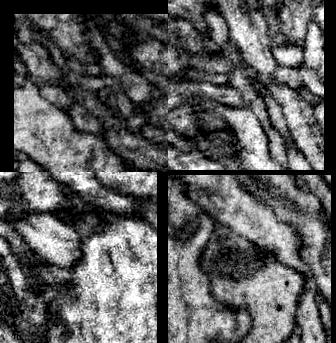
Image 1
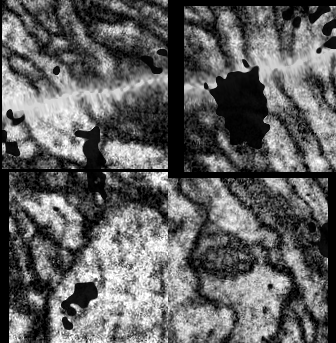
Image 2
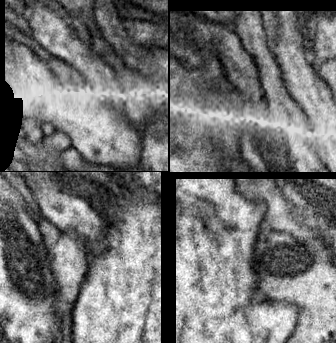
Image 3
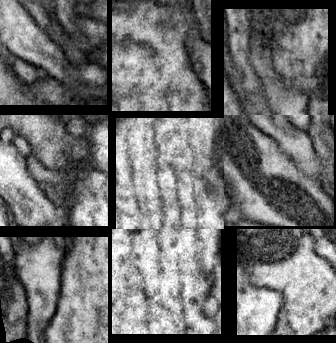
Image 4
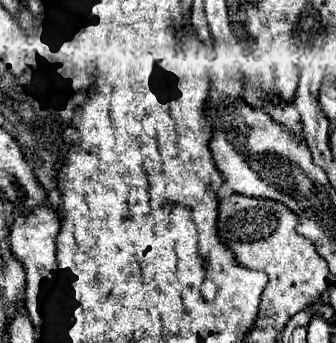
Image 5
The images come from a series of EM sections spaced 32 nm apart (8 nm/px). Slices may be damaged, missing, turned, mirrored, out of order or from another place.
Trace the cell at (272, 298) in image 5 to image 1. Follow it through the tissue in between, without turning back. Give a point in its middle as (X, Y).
(242, 276)

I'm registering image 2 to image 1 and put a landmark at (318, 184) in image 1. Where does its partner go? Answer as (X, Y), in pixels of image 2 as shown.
(308, 188)

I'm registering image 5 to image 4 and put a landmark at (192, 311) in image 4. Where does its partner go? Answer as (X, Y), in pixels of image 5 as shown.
(190, 296)

